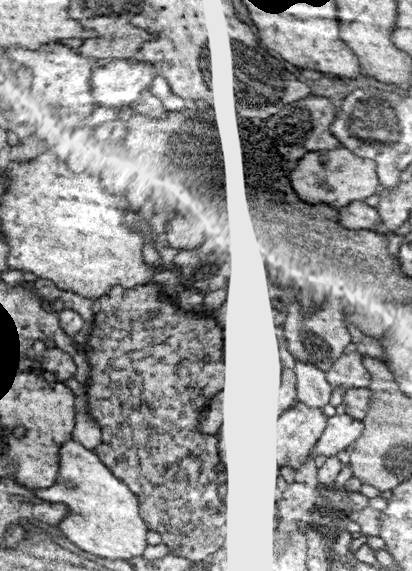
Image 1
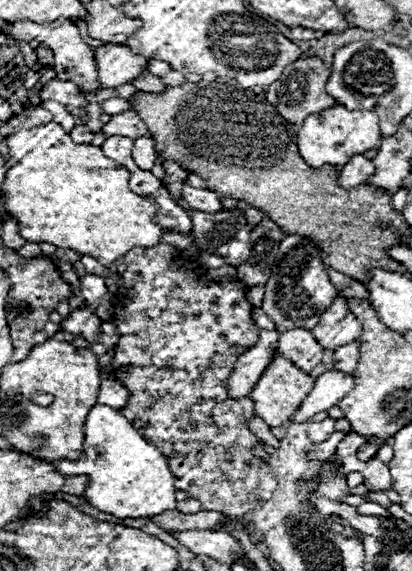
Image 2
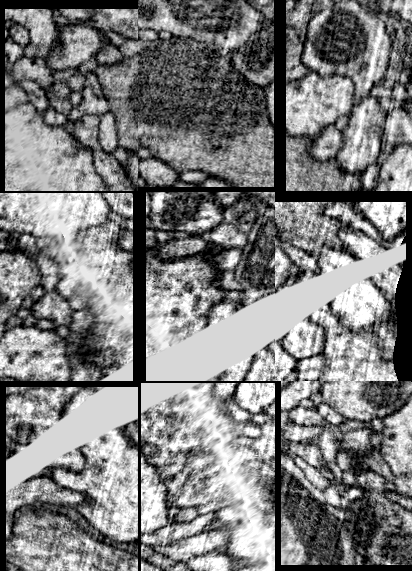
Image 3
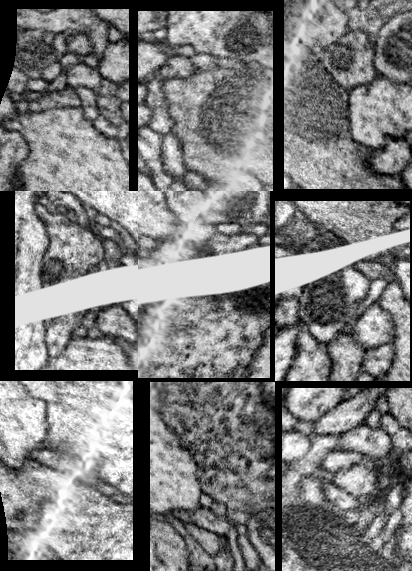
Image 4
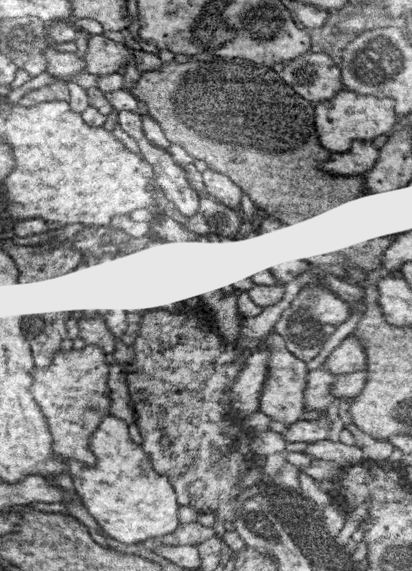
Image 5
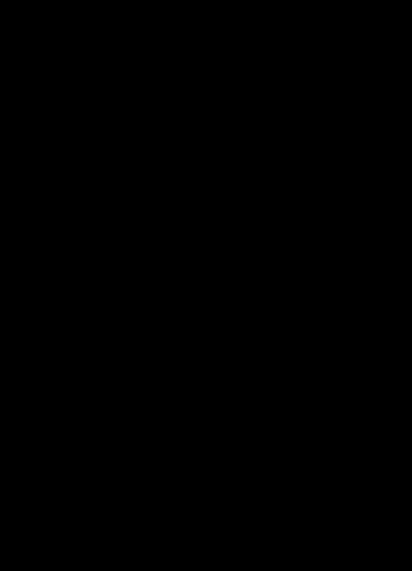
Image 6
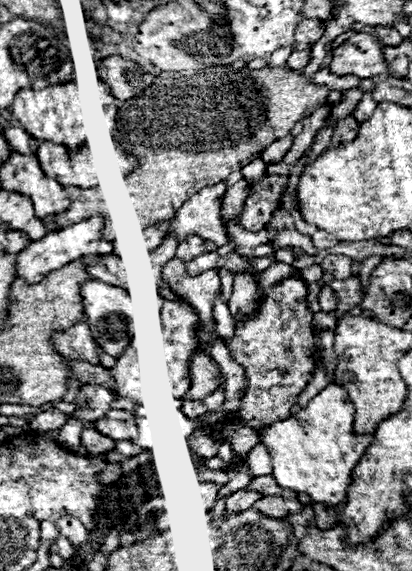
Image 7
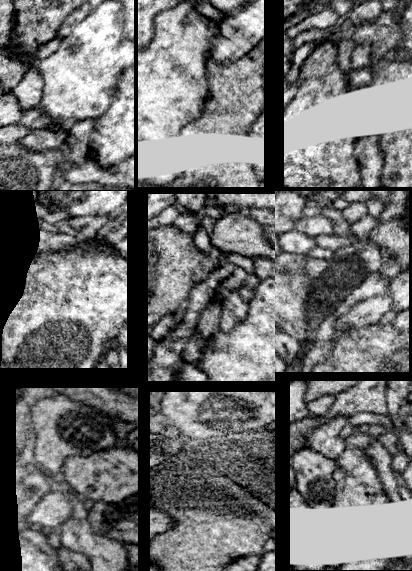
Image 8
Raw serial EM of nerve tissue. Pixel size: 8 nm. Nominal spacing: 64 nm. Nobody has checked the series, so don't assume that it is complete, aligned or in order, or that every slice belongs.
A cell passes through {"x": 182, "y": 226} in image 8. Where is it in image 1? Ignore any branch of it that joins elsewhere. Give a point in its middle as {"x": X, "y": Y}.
{"x": 152, "y": 108}

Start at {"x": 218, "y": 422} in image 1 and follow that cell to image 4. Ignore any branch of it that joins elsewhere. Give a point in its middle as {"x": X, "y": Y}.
{"x": 263, "y": 371}

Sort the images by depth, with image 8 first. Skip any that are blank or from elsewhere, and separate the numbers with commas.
8, 7, 5, 4, 3, 2, 1

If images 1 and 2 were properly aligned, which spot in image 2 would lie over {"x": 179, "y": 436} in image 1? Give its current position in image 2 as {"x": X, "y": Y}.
{"x": 215, "y": 393}

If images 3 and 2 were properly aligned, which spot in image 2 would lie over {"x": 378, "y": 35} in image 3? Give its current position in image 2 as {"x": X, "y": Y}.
{"x": 406, "y": 71}

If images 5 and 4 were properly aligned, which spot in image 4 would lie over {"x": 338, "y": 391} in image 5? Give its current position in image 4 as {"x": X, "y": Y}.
{"x": 360, "y": 372}

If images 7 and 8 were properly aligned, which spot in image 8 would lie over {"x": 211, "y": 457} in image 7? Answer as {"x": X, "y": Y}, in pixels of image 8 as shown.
{"x": 372, "y": 268}

